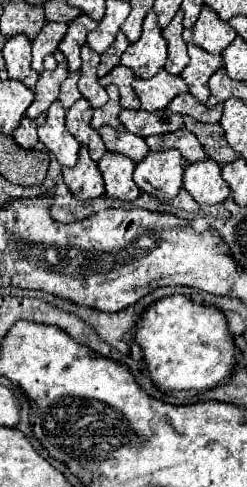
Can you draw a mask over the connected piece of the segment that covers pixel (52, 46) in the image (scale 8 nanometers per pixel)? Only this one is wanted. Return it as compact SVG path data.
M48 21L42 27L42 31L32 41L32 69L34 71L38 71L38 73L44 71L42 59L58 49L58 43L66 35L66 31L68 31L68 23L50 23Z

